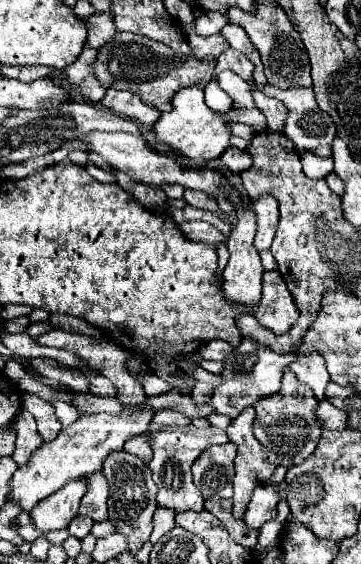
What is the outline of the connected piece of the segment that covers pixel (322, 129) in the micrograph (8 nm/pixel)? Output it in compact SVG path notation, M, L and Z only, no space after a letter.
M265 84L261 88L269 98L277 98L279 102L285 104L287 108L287 118L285 118L285 126L283 126L283 134L295 144L295 148L299 150L315 150L319 146L331 146L333 138L335 138L335 126L333 120L329 118L329 114L325 114L317 104L315 104L315 94L313 88L305 88L305 86L291 86L287 90L277 88L273 84Z

